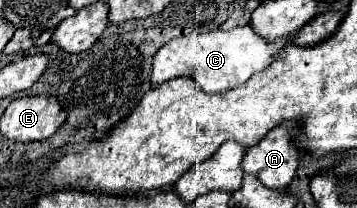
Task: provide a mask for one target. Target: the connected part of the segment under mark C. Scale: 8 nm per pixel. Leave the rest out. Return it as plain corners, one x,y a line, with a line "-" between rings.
251,26
233,28
229,32
225,32
221,28
203,32
203,34
191,32
187,36
179,36
175,40
167,42
165,46
161,46
157,50
157,54
153,56
153,66
151,66
151,82
153,82
153,86
157,86
157,84
163,84
177,76
193,76
197,80
199,88
207,94
237,88
251,74
269,66
273,56
277,56
287,42
291,42
291,36
269,44
267,40
257,36
251,30

